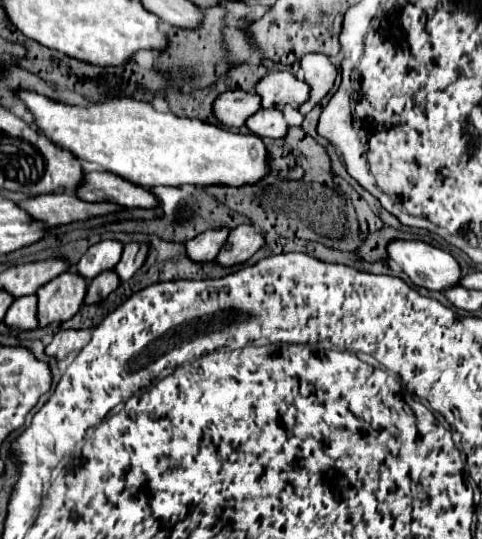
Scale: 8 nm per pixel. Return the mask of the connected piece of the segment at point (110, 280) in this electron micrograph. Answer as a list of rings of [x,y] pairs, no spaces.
[[[101,271],[93,281],[89,281],[87,285],[87,297],[85,303],[99,303],[103,301],[111,291],[115,291],[119,287],[119,277],[115,275],[115,271]]]

